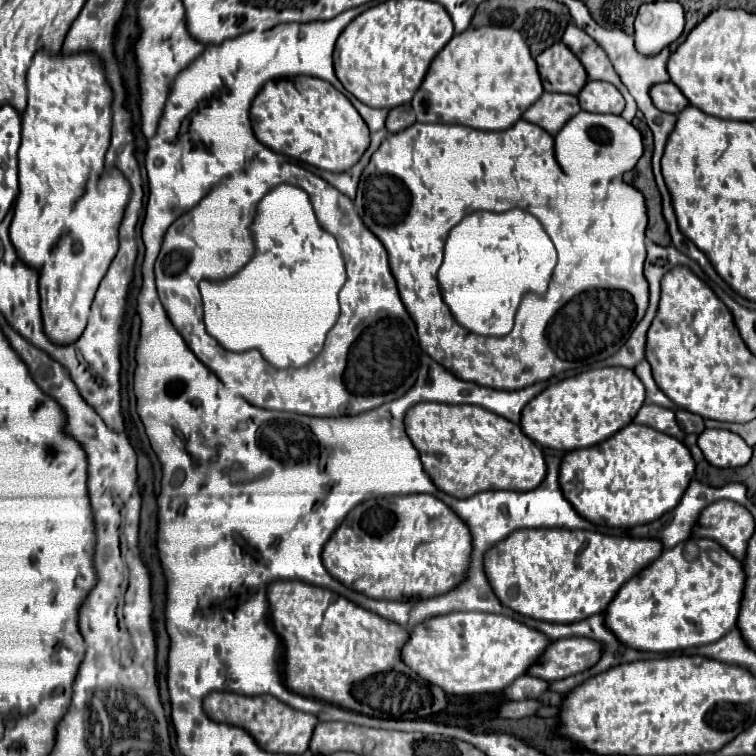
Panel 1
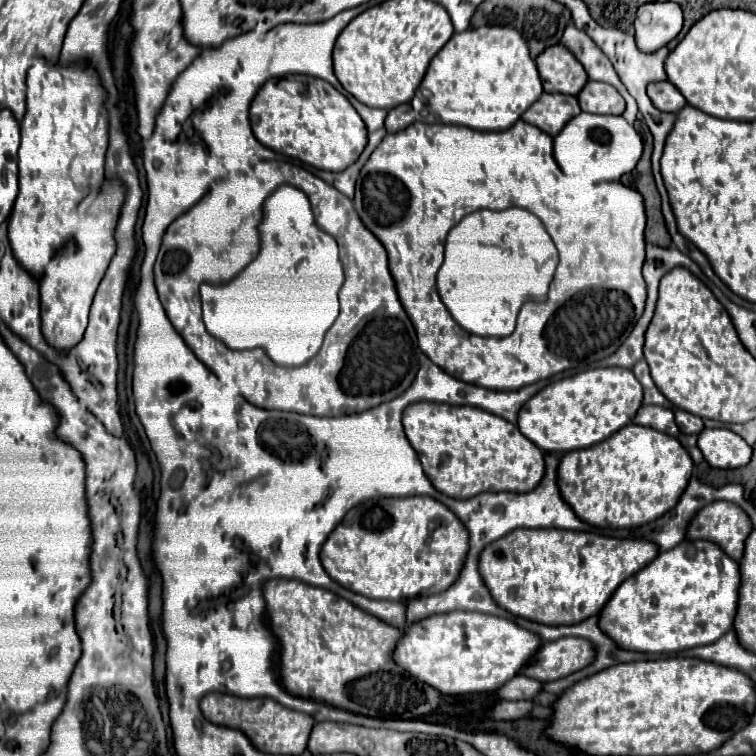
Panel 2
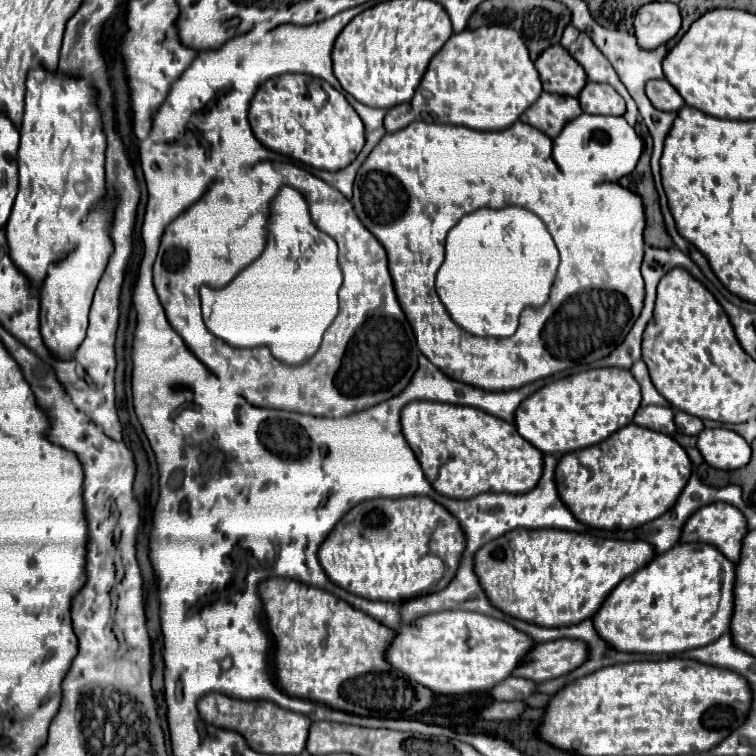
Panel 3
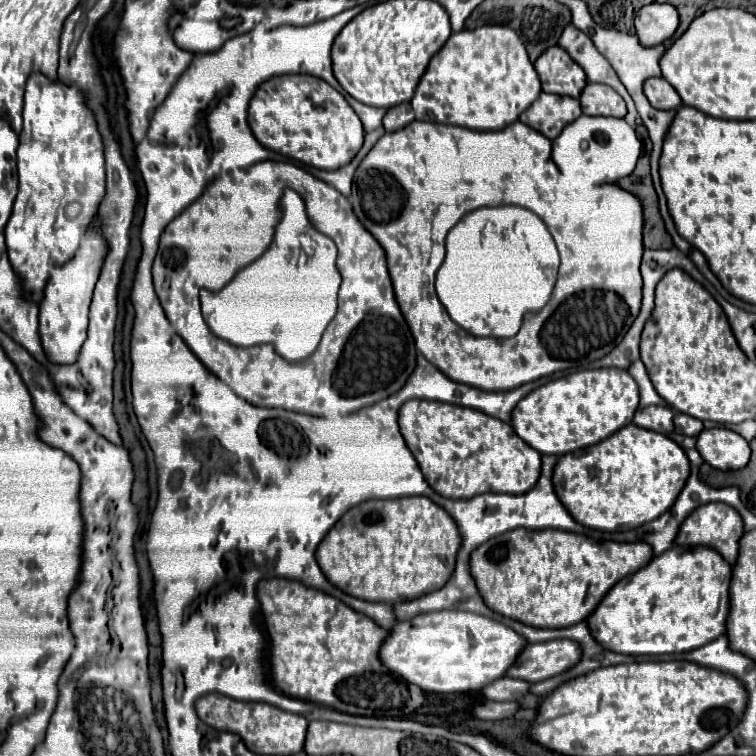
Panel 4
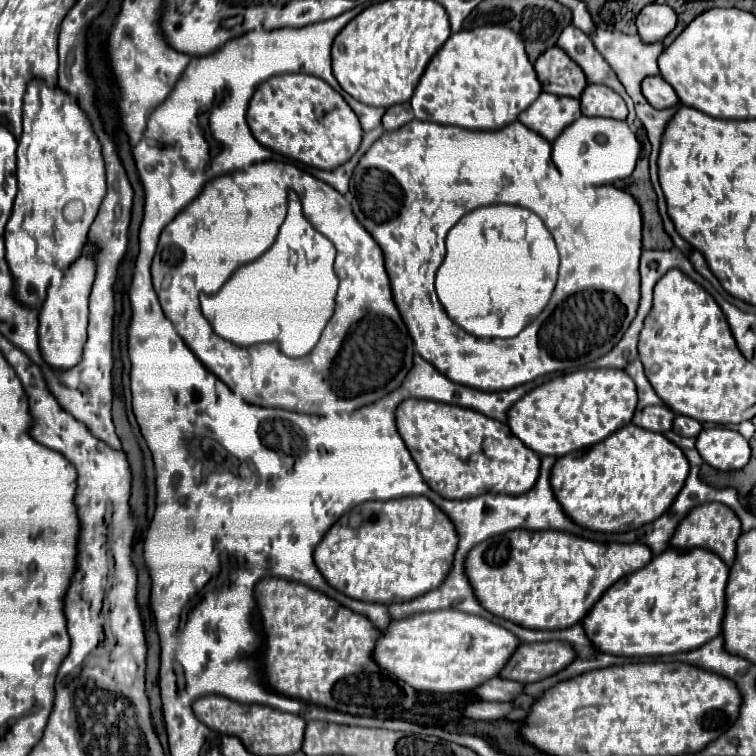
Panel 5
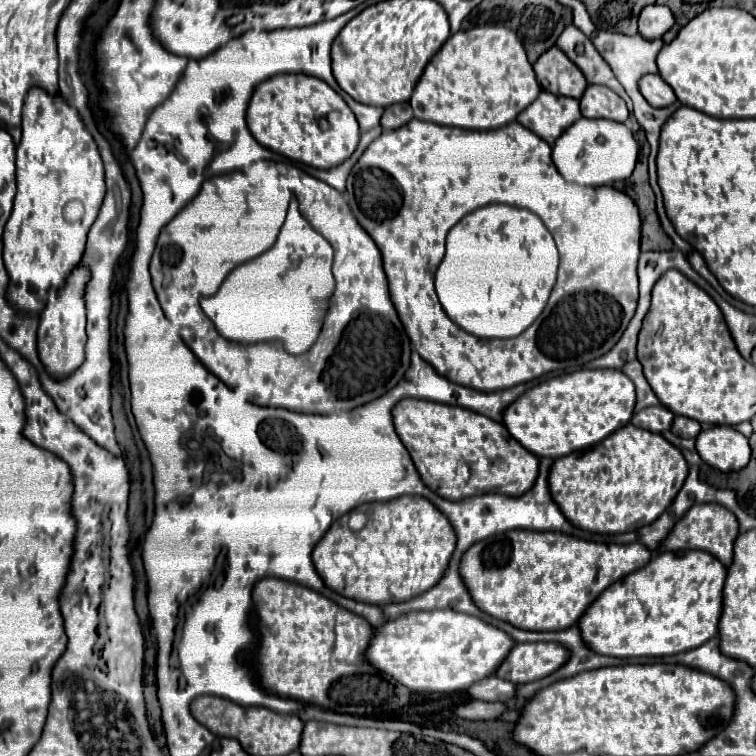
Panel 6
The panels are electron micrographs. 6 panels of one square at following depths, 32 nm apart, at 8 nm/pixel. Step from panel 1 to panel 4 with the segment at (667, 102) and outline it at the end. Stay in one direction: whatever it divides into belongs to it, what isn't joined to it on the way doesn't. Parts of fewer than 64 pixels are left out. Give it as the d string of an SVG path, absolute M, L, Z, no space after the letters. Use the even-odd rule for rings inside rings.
M648 78L644 82L644 94L648 102L658 110L672 110L682 104L676 90L664 78Z

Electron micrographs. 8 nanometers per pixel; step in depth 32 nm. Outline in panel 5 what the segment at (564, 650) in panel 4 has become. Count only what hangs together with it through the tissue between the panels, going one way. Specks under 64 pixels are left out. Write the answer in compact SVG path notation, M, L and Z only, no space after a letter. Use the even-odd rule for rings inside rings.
M536 642L520 644L502 668L500 676L514 682L536 682L548 678L574 660L574 650L566 642Z

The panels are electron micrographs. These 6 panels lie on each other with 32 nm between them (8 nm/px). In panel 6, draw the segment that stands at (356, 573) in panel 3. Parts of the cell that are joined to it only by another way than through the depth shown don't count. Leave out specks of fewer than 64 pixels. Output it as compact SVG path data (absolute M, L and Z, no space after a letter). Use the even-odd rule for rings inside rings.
M398 496L390 502L372 502L360 508L366 508L368 516L368 524L360 532L352 532L346 526L348 514L344 514L330 526L330 530L314 546L312 562L322 582L330 590L346 598L368 602L374 606L384 606L390 602L406 602L426 592L426 588L432 588L432 584L436 584L436 580L440 580L440 576L444 574L450 554L456 548L456 536L452 532L448 518L440 510L436 510L436 506L430 500L420 496Z

